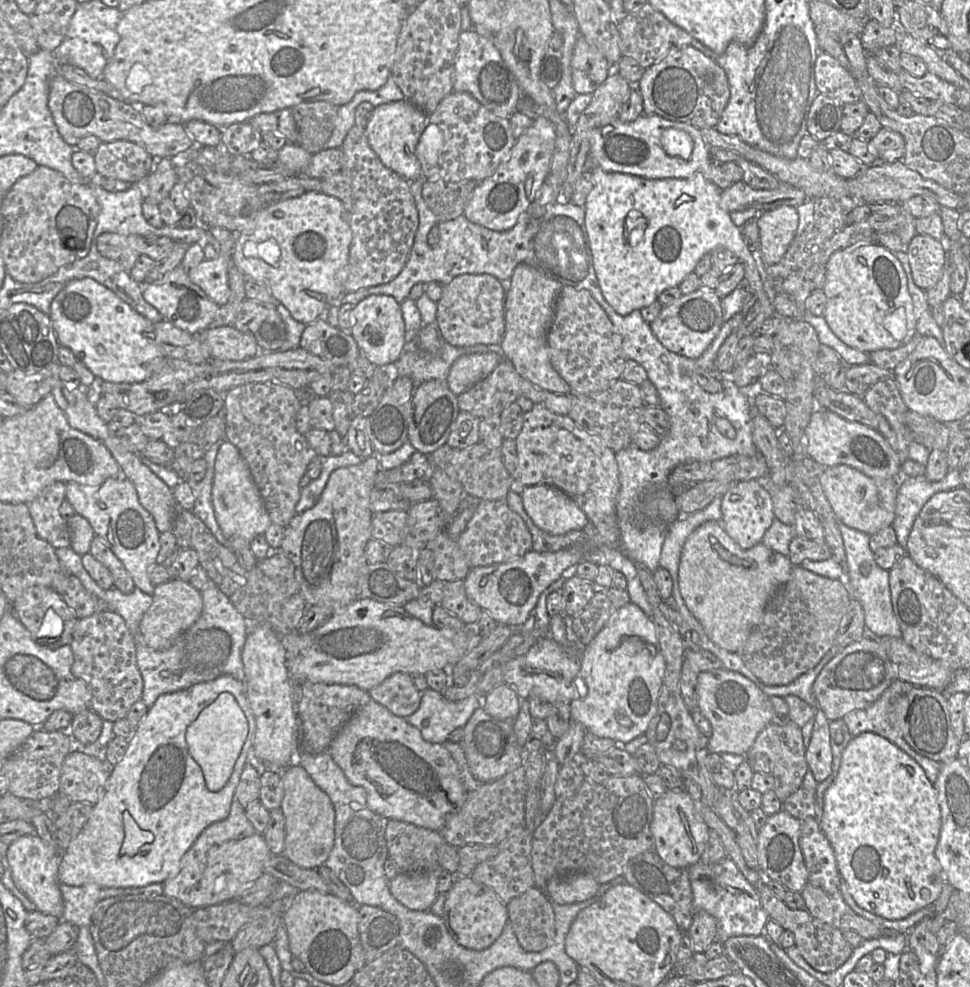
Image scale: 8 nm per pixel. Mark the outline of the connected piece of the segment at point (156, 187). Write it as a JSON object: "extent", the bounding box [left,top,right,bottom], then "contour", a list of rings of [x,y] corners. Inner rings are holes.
{"extent":[146,158,177,206],"contour":[[[170,158],[156,159],[154,169],[148,177],[149,192],[146,200],[158,206],[170,196],[177,182],[175,162]]]}

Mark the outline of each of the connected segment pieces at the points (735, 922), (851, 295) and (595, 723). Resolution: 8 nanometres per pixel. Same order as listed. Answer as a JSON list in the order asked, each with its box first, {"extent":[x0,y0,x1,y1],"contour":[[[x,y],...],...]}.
[{"extent":[686,857,770,944],"contour":[[[726,857],[713,864],[698,862],[686,869],[693,893],[694,912],[705,911],[716,919],[716,941],[723,944],[735,936],[765,934],[765,925],[770,918],[762,907],[760,896],[730,858]]]},{"extent":[823,244,916,352],"contour":[[[855,244],[833,253],[826,265],[823,317],[847,346],[861,352],[894,350],[916,333],[916,319],[907,277],[895,253],[880,244]]]},{"extent":[570,602,665,744],"contour":[[[629,602],[616,611],[582,653],[579,676],[587,686],[584,699],[570,702],[571,719],[584,725],[587,732],[627,744],[645,734],[657,713],[657,703],[665,674],[662,655],[653,621],[635,604]]]}]

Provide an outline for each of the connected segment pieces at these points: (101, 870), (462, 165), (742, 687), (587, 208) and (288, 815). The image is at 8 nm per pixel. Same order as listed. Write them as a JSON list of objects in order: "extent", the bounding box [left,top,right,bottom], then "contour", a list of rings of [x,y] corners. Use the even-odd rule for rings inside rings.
[{"extent":[58,675,256,888],"contour":[[[221,675],[214,680],[197,683],[187,689],[160,695],[133,731],[123,758],[111,768],[102,798],[93,805],[89,819],[60,856],[58,880],[69,886],[96,884],[104,888],[135,888],[165,882],[179,870],[181,859],[198,836],[211,824],[226,819],[245,764],[252,757],[252,745],[256,731],[255,717],[250,709],[243,682],[230,675]],[[222,692],[231,693],[244,712],[248,722],[248,734],[226,785],[219,791],[207,789],[203,772],[191,757],[186,741],[188,726],[201,711],[209,706]],[[127,811],[137,825],[151,831],[154,840],[143,845],[134,856],[121,855],[124,840],[123,812]]]},{"extent":[420,91,517,183],"contour":[[[453,91],[447,95],[428,115],[428,122],[436,124],[444,137],[444,144],[435,166],[420,160],[422,177],[431,182],[472,180],[480,183],[506,160],[517,140],[513,136],[509,118],[497,116],[468,92]]]},{"extent":[696,668,773,756],"contour":[[[721,668],[699,673],[696,695],[697,708],[712,727],[707,746],[710,753],[746,756],[759,733],[772,723],[773,707],[770,697],[736,671]]]},{"extent":[584,165,762,316],"contour":[[[597,165],[590,171],[590,173],[593,179],[594,186],[591,192],[588,194],[584,206],[584,223],[589,240],[589,248],[593,267],[600,290],[606,302],[618,315],[626,316],[634,310],[640,310],[644,307],[647,307],[655,302],[658,299],[658,296],[664,290],[672,287],[678,287],[688,274],[694,272],[694,268],[699,259],[707,253],[710,254],[710,252],[716,247],[725,247],[729,249],[738,257],[739,261],[743,264],[745,270],[745,287],[748,290],[748,298],[749,293],[757,297],[759,292],[762,290],[762,280],[757,270],[756,263],[752,256],[749,245],[742,234],[742,229],[736,226],[732,222],[729,213],[719,206],[721,189],[719,189],[712,181],[707,180],[701,173],[696,173],[694,176],[688,179],[647,179],[624,173],[606,172]]]},{"extent":[281,760,335,869],"contour":[[[295,760],[281,771],[284,797],[281,810],[285,817],[283,854],[295,865],[306,869],[323,866],[331,853],[335,839],[335,810],[329,796],[321,790]]]}]

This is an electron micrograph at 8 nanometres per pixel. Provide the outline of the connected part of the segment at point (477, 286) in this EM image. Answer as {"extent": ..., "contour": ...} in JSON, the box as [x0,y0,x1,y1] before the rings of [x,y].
{"extent":[436,274,505,346],"contour":[[[462,274],[442,285],[437,304],[436,326],[444,341],[457,346],[492,345],[502,341],[505,332],[504,290],[489,274]]]}

